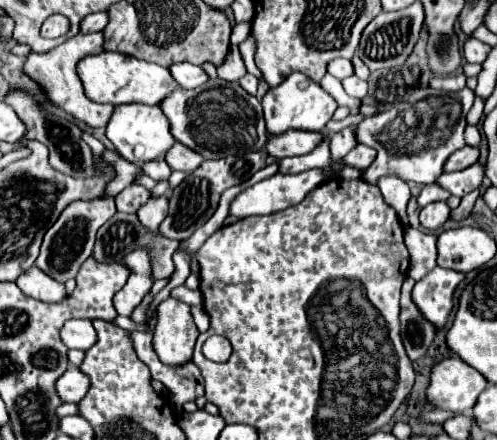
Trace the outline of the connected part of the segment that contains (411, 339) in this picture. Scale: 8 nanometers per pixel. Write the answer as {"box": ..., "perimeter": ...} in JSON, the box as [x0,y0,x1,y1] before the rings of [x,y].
{"box":[400,278,436,360],"perimeter":[[[406,278],[404,286],[402,286],[402,298],[400,298],[400,328],[402,328],[402,342],[404,348],[410,356],[410,360],[418,360],[426,354],[428,346],[434,340],[436,328],[434,324],[430,324],[422,312],[418,310],[418,306],[412,300],[412,288],[414,288],[414,280]]]}

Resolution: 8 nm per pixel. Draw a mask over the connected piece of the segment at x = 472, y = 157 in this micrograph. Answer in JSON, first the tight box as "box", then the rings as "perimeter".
{"box":[444,146,480,172],"perimeter":[[[464,146],[460,150],[456,150],[444,164],[444,172],[456,172],[456,170],[464,170],[468,166],[472,166],[476,160],[480,158],[478,148],[472,146]]]}

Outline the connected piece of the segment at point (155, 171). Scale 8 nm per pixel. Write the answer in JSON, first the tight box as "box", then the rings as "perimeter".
{"box":[142,158,172,182],"perimeter":[[[156,158],[156,160],[144,162],[144,164],[142,164],[142,172],[148,174],[150,178],[154,178],[156,182],[160,182],[160,180],[168,180],[170,174],[172,174],[172,170],[168,168],[168,164],[166,164],[164,158]]]}

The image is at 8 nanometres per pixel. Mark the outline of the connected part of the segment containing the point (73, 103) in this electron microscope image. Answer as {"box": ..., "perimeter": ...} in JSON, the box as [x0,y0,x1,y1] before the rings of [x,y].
{"box":[22,32,114,128],"perimeter":[[[96,32],[96,34],[76,34],[72,38],[68,38],[64,44],[48,50],[48,52],[30,52],[26,56],[26,62],[22,66],[22,72],[32,78],[40,88],[42,92],[46,94],[46,100],[50,104],[54,104],[56,108],[64,110],[66,114],[70,114],[72,118],[92,126],[92,128],[100,128],[100,126],[106,126],[110,116],[112,116],[112,110],[114,106],[112,104],[96,104],[92,100],[86,98],[84,94],[84,88],[82,88],[82,82],[76,74],[76,64],[78,60],[82,60],[84,56],[88,54],[96,54],[96,52],[102,52],[102,32]]]}

